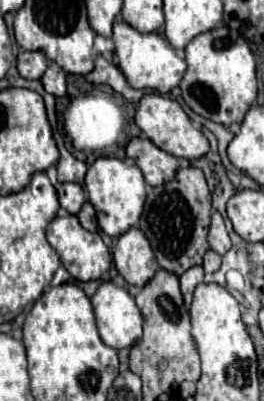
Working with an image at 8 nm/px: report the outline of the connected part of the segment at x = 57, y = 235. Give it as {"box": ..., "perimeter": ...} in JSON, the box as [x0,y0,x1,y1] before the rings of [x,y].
{"box":[46,215,112,281],"perimeter":[[[66,215],[66,217],[52,219],[48,229],[46,229],[46,237],[48,237],[48,243],[54,247],[54,251],[60,255],[60,261],[62,261],[64,269],[78,281],[100,279],[102,273],[108,271],[110,265],[112,265],[112,255],[110,255],[108,247],[104,245],[102,237],[98,233],[86,231],[80,225],[76,215]]]}

